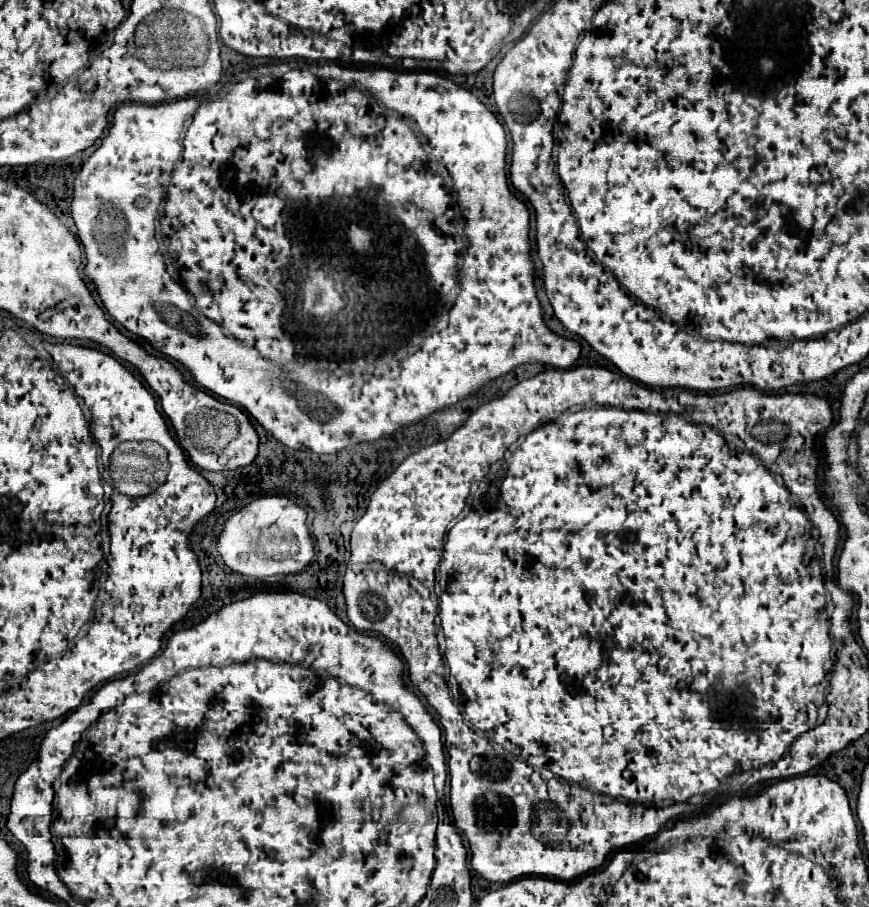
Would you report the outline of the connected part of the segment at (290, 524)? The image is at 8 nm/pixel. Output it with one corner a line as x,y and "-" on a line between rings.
264,495
244,505
224,523
222,533
216,535
216,549
228,569
246,577
264,579
272,575
300,573
314,557
306,519
306,509
288,497

